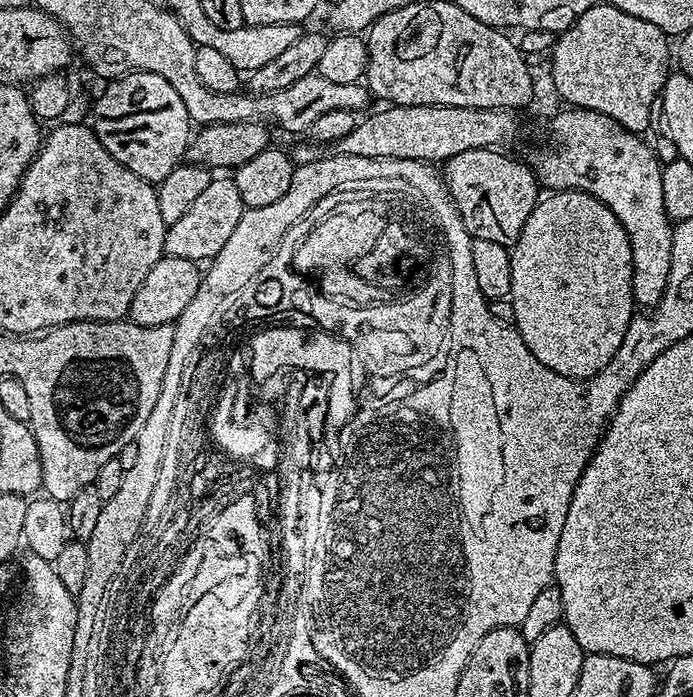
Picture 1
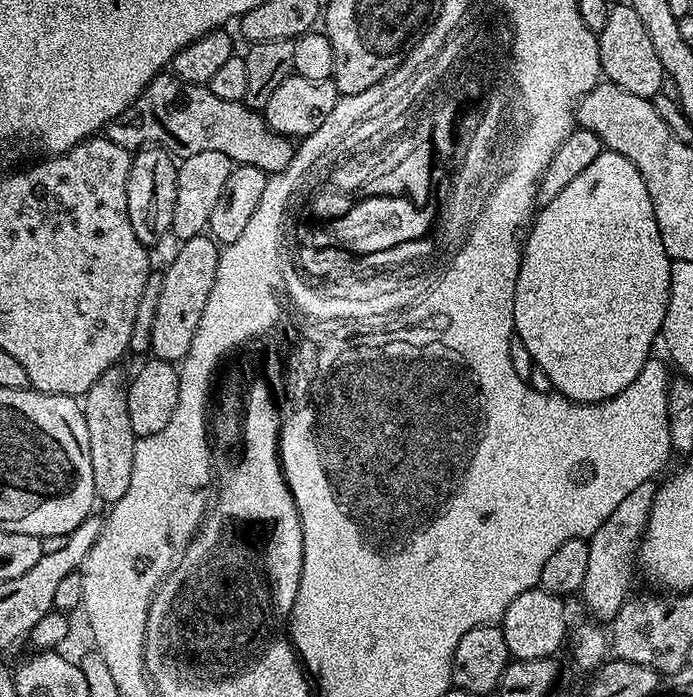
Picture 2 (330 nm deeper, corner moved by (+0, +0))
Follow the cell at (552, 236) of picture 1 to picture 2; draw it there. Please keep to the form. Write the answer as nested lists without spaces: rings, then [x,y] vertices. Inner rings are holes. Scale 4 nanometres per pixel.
[[[601,150],[598,158],[562,190],[553,200],[547,201],[543,205],[544,209],[535,213],[530,227],[526,232],[526,239],[522,244],[520,254],[520,269],[518,270],[518,282],[514,290],[514,318],[512,326],[514,336],[517,341],[524,343],[524,348],[528,351],[527,359],[535,367],[541,368],[548,373],[553,389],[559,395],[576,404],[597,404],[603,400],[614,398],[638,378],[638,374],[644,369],[644,365],[649,363],[652,352],[652,343],[657,342],[661,335],[663,320],[666,318],[668,299],[672,293],[672,266],[673,261],[668,259],[666,250],[662,246],[662,234],[658,234],[658,222],[654,214],[654,202],[650,202],[650,193],[646,191],[646,182],[642,182],[642,174],[626,158],[617,152]]]

